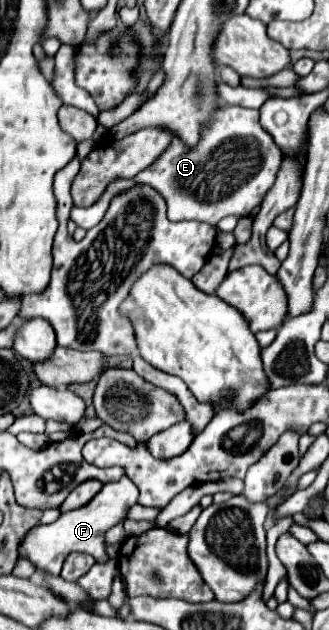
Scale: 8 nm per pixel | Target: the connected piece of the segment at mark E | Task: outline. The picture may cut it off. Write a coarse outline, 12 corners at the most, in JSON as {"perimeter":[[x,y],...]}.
{"perimeter":[[222,104],[196,146],[178,136],[72,220],[152,186],[168,220],[248,216],[282,162],[260,112]]}

